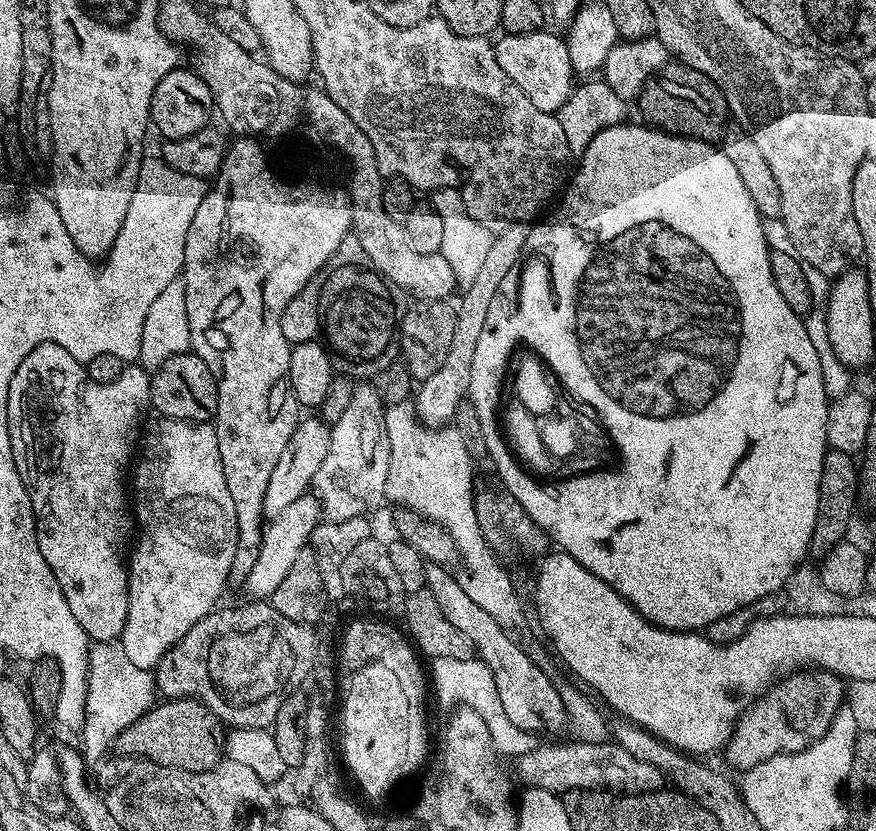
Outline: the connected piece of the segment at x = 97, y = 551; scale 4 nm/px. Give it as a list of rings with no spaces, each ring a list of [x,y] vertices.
[[[39,344],[22,358],[18,370],[14,370],[14,378],[10,378],[10,390],[8,391],[8,429],[12,439],[12,453],[16,459],[16,469],[22,478],[22,482],[28,491],[28,497],[32,503],[32,513],[36,519],[36,541],[38,550],[50,566],[54,578],[58,578],[58,586],[62,586],[62,594],[66,594],[66,602],[74,618],[78,618],[78,626],[86,630],[89,641],[92,642],[116,642],[119,641],[122,630],[126,626],[128,617],[128,565],[126,556],[120,553],[120,511],[124,508],[124,488],[126,492],[126,476],[124,480],[124,467],[129,464],[134,456],[134,449],[141,435],[140,423],[144,420],[144,411],[150,408],[150,376],[139,366],[126,366],[122,374],[109,384],[99,384],[89,380],[85,365],[74,358],[62,346],[57,344]]]

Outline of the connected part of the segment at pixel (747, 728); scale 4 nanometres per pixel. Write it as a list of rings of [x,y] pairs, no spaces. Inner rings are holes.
[[[797,670],[777,679],[763,696],[748,706],[753,708],[745,707],[741,711],[726,745],[729,762],[739,770],[747,770],[766,758],[774,758],[779,752],[800,752],[826,734],[845,696],[841,677],[832,672]]]

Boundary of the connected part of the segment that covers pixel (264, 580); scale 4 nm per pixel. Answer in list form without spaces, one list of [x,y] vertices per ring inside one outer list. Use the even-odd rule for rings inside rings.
[[[305,494],[295,499],[286,510],[283,510],[282,514],[267,521],[260,540],[258,558],[242,585],[243,591],[248,591],[252,595],[249,597],[253,601],[267,601],[274,594],[274,590],[278,590],[278,586],[281,584],[282,578],[286,578],[290,566],[294,566],[294,558],[298,558],[298,554],[303,548],[309,547],[312,531],[317,524],[321,523],[321,520],[319,500],[315,495]]]

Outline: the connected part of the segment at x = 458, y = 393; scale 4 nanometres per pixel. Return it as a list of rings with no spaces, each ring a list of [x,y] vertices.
[[[511,224],[495,233],[490,242],[490,250],[482,265],[482,270],[474,277],[470,287],[463,289],[460,304],[455,305],[456,329],[450,341],[450,354],[446,354],[446,362],[442,362],[442,370],[438,374],[430,374],[419,385],[414,396],[414,407],[421,424],[426,428],[445,427],[455,417],[458,406],[465,400],[470,386],[470,365],[474,363],[474,349],[478,347],[478,338],[486,326],[486,314],[490,314],[490,302],[494,302],[494,294],[498,294],[506,282],[506,274],[520,260],[522,246],[526,246],[529,225]]]

